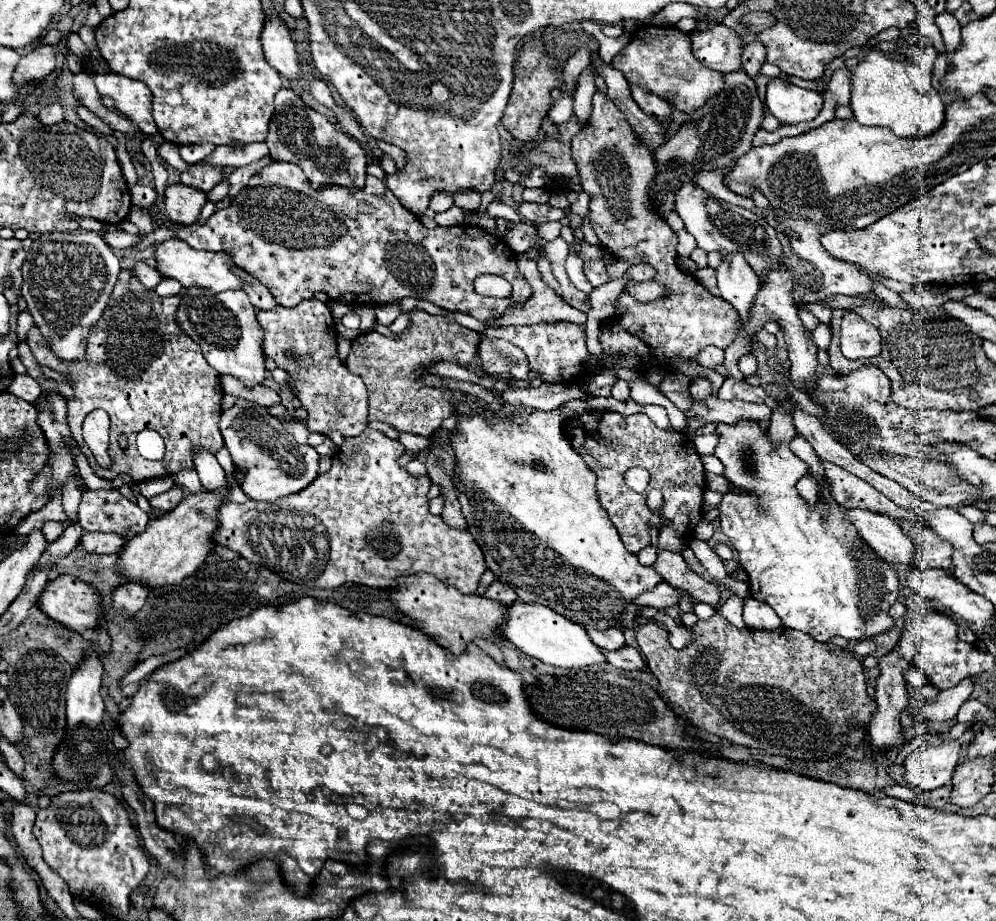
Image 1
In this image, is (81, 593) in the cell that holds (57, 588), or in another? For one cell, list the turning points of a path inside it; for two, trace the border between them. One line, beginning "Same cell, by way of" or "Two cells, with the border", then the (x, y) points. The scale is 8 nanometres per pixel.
Same cell, by way of (67, 584)

